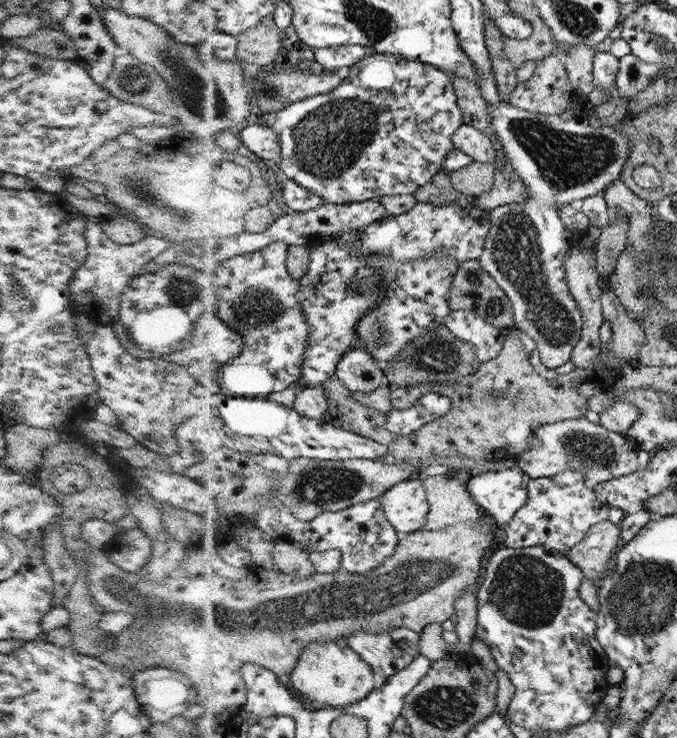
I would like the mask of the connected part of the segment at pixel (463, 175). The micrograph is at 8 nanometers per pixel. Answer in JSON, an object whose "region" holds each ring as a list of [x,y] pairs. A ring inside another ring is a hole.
{"region":[[[472,162],[472,165],[451,174],[452,186],[465,200],[478,198],[495,185],[495,167],[492,163]]]}

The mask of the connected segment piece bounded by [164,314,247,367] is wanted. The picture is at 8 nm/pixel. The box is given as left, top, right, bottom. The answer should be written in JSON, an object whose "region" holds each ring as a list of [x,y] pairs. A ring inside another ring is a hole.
{"region":[[[206,314],[198,317],[189,346],[166,353],[164,358],[187,367],[197,361],[226,364],[236,360],[246,345],[247,339],[234,326],[228,326],[218,315]]]}

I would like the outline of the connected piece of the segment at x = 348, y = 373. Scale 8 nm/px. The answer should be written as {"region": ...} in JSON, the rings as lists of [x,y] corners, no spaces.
{"region":[[[364,348],[351,350],[339,364],[337,376],[353,392],[376,392],[389,384],[386,372]]]}

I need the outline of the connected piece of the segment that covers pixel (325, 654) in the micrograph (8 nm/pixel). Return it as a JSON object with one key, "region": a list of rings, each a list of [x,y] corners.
{"region":[[[316,642],[303,651],[300,663],[291,675],[291,688],[299,697],[315,708],[333,707],[340,710],[353,709],[356,702],[366,700],[374,692],[380,680],[374,666],[362,654],[347,643]]]}

